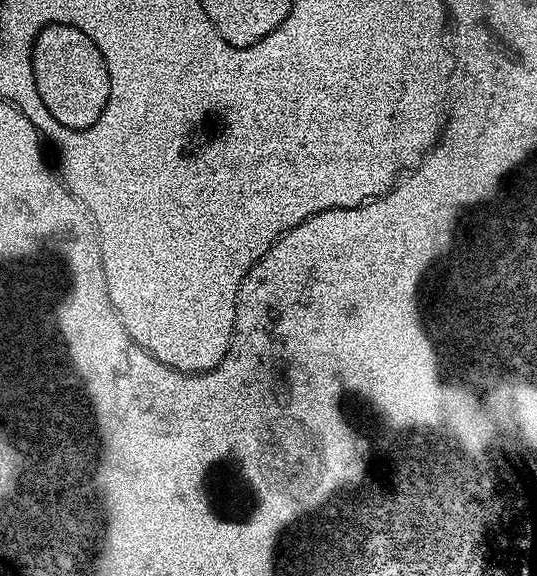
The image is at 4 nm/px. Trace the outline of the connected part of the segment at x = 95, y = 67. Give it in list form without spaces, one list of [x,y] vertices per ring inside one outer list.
[[[71,26],[67,28],[44,28],[41,34],[35,34],[33,40],[37,40],[31,48],[28,68],[31,68],[31,79],[40,92],[40,99],[44,100],[45,107],[52,114],[57,122],[64,125],[65,130],[76,133],[85,128],[89,128],[99,117],[99,109],[103,107],[105,96],[107,96],[107,80],[105,80],[105,70],[101,64],[101,58],[95,50],[95,44],[85,38],[81,30],[76,30]]]

